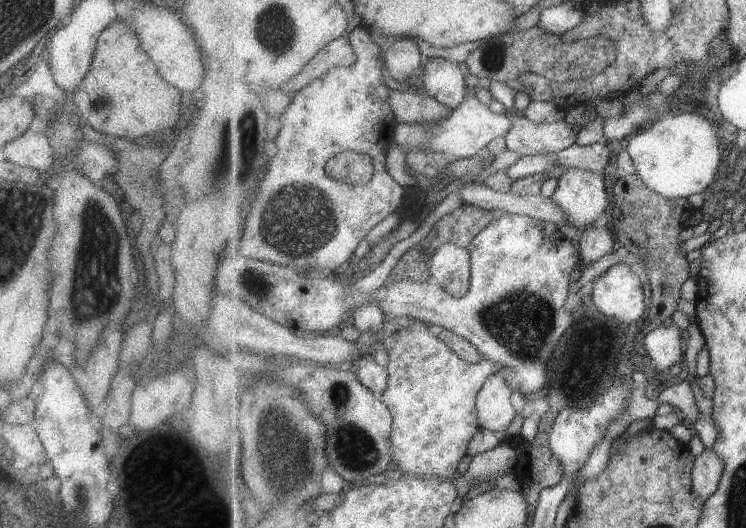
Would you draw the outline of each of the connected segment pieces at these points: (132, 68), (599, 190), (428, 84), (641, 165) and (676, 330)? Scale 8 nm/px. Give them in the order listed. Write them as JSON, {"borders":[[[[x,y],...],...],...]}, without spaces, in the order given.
{"borders":[[[[119,18],[98,37],[90,72],[72,96],[73,107],[85,122],[101,133],[123,140],[124,136],[132,140],[172,129],[180,118],[180,102],[181,91],[160,78],[160,71],[144,52],[138,36],[128,28],[128,22]]],[[[564,168],[552,196],[566,212],[568,224],[584,230],[603,221],[610,206],[608,186],[603,173],[580,168]]],[[[432,57],[424,66],[423,83],[428,94],[454,111],[470,96],[470,84],[461,63],[444,57]]],[[[701,110],[691,113],[671,114],[642,129],[631,140],[627,148],[637,172],[645,178],[646,184],[658,194],[672,199],[688,198],[710,188],[720,172],[722,142],[718,130],[724,126],[717,115]]],[[[678,324],[661,326],[650,332],[646,336],[644,346],[657,365],[657,373],[668,373],[676,363],[684,364],[686,340],[684,330]]]]}

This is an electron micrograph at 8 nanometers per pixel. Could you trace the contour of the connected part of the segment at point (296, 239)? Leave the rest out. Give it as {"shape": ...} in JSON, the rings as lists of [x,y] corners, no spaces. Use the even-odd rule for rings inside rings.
{"shape":[[[362,24],[354,25],[347,35],[357,52],[355,63],[330,70],[294,95],[294,102],[281,118],[282,132],[272,143],[274,160],[270,162],[270,170],[252,202],[248,222],[245,222],[244,238],[240,242],[232,240],[228,243],[225,254],[270,261],[287,267],[310,267],[324,274],[334,273],[353,258],[354,252],[372,228],[384,222],[390,214],[399,212],[406,204],[409,197],[406,188],[402,189],[403,186],[394,180],[386,166],[386,154],[395,140],[398,116],[393,106],[394,90],[384,81],[386,67],[382,67],[381,63],[385,60],[384,49]],[[344,150],[370,155],[374,167],[370,182],[355,185],[326,174],[328,160]]]}

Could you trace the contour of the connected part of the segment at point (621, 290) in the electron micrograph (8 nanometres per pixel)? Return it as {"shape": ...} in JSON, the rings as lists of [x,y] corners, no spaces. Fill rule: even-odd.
{"shape":[[[618,263],[594,280],[595,304],[603,314],[634,326],[648,315],[648,304],[644,282],[630,267]]]}

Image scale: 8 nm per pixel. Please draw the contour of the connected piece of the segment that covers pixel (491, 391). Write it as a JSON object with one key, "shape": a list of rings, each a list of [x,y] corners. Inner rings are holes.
{"shape":[[[494,375],[488,379],[478,395],[478,412],[484,429],[501,435],[510,428],[519,415],[510,401],[512,394],[512,388],[502,376]]]}

